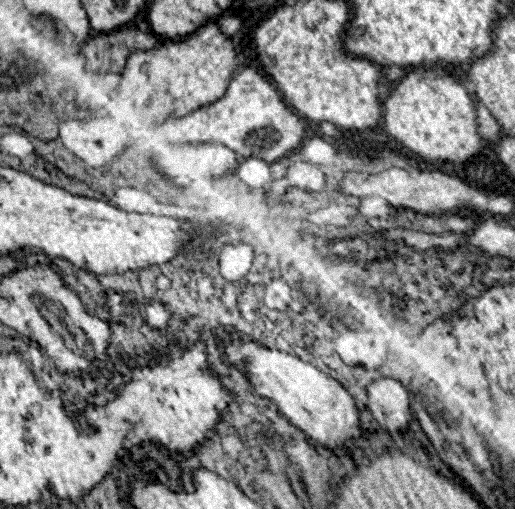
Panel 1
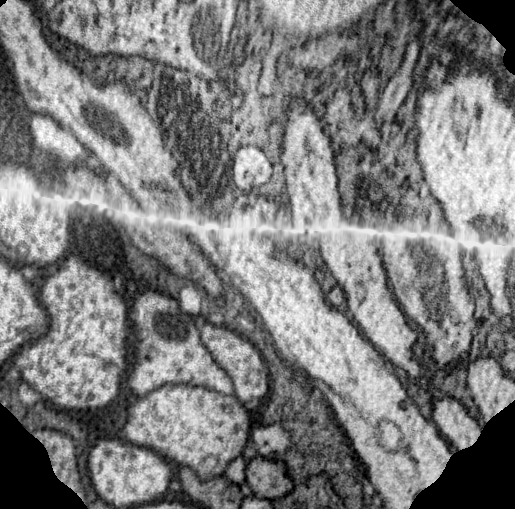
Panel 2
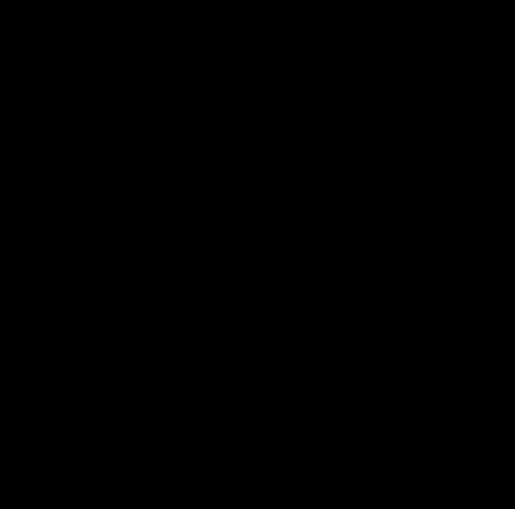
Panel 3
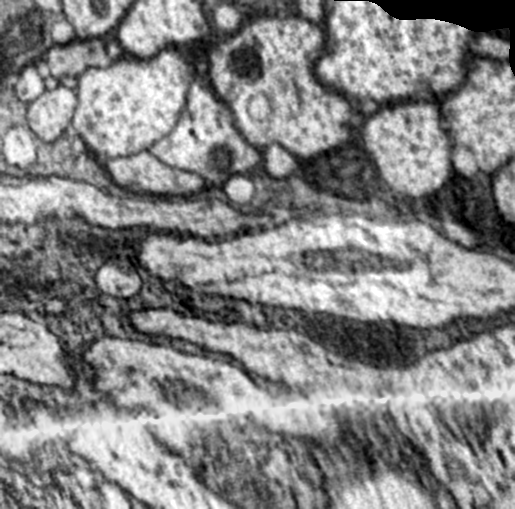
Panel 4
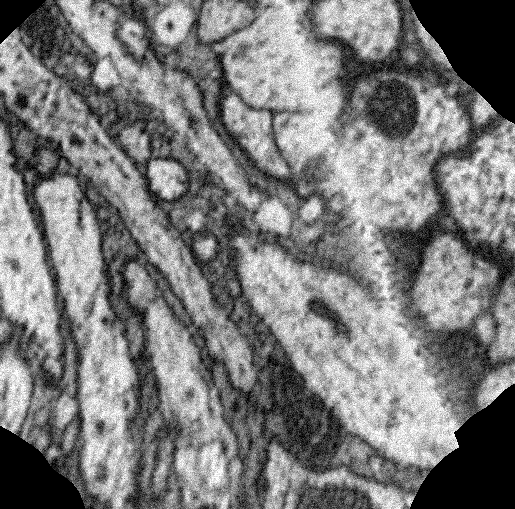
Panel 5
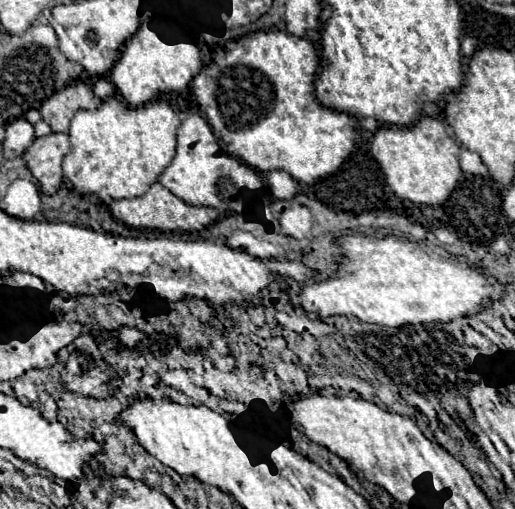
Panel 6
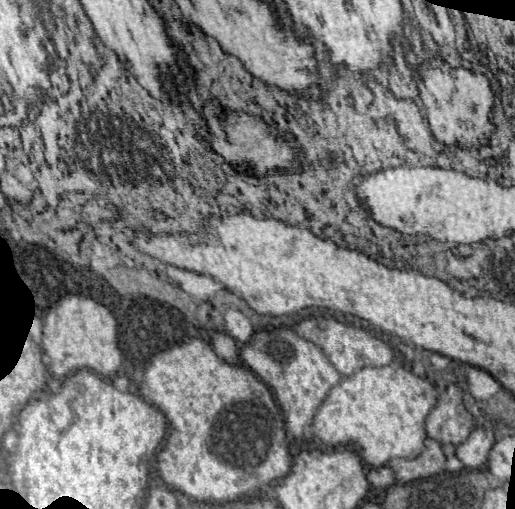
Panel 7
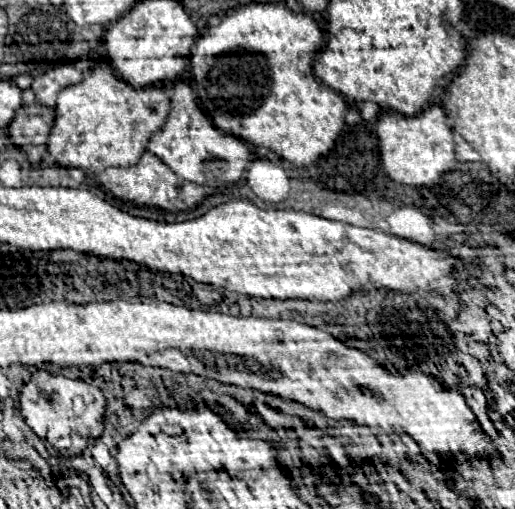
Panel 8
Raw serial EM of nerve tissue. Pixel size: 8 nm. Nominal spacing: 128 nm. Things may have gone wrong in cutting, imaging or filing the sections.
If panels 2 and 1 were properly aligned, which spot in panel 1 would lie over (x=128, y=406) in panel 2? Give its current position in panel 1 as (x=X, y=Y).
(x=229, y=54)

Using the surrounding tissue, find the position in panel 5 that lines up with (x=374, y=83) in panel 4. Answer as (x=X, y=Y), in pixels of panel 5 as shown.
(x=477, y=209)

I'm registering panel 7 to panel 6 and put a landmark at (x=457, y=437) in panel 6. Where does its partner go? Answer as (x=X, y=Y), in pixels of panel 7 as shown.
(x=101, y=63)

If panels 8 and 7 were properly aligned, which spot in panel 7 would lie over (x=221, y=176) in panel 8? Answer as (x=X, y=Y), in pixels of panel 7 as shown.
(x=280, y=338)

